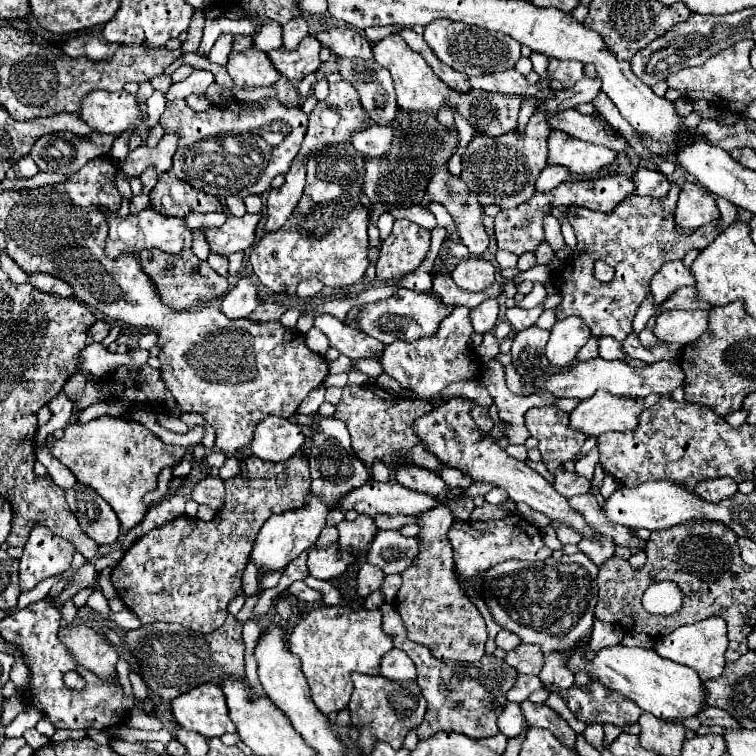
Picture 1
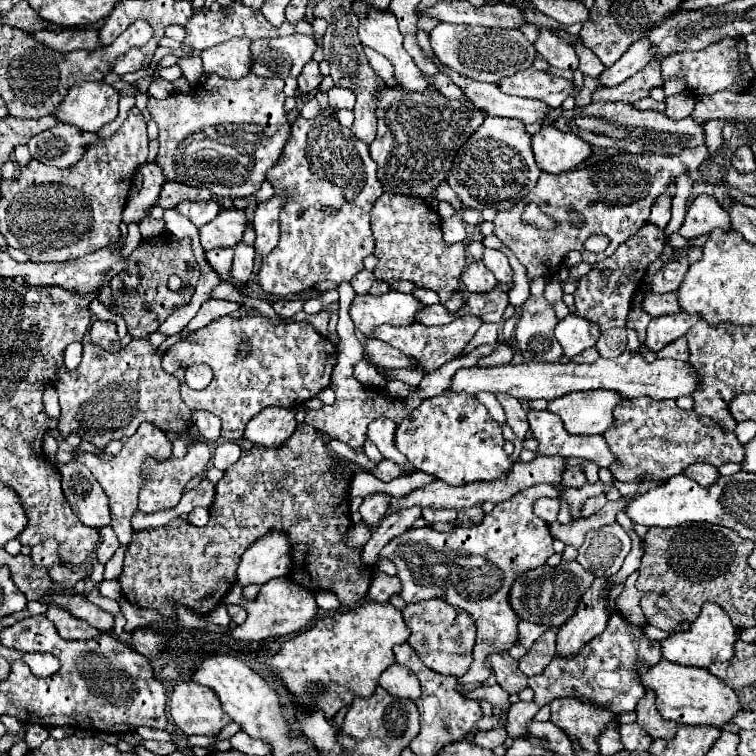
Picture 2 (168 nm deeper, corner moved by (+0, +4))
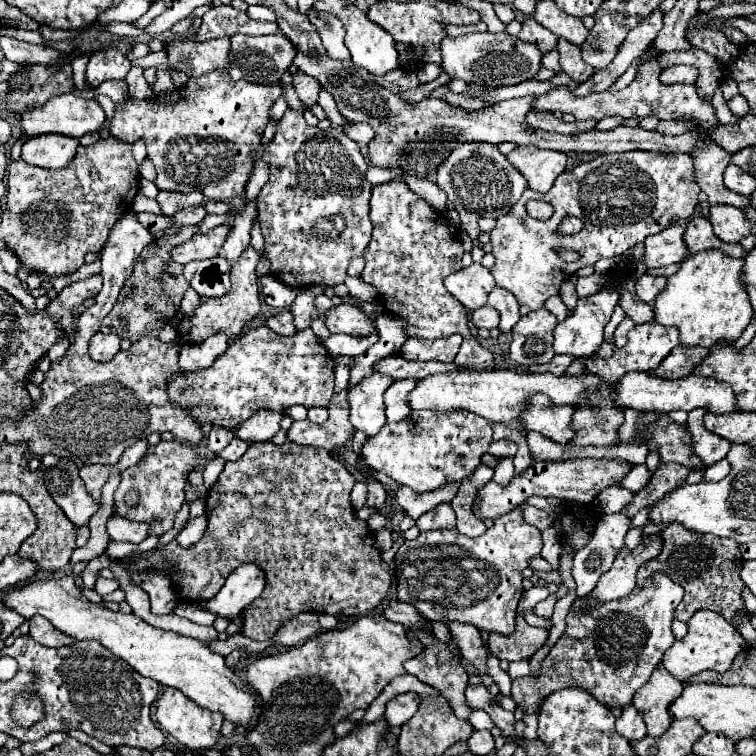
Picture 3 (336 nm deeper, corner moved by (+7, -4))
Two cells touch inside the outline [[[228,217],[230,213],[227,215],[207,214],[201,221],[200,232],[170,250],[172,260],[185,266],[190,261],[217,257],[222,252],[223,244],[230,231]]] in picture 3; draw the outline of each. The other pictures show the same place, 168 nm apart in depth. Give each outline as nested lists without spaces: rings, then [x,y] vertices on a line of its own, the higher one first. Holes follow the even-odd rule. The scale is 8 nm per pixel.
[[[227,213],[227,215],[207,214],[207,216],[204,217],[203,221],[201,221],[200,232],[206,233],[207,230],[213,229],[218,225],[228,224],[228,217],[230,217],[230,213]]]
[[[230,224],[218,225],[206,233],[198,232],[185,240],[184,243],[177,244],[171,252],[171,258],[176,263],[185,266],[190,261],[205,260],[217,257],[222,252],[223,244],[230,231]]]

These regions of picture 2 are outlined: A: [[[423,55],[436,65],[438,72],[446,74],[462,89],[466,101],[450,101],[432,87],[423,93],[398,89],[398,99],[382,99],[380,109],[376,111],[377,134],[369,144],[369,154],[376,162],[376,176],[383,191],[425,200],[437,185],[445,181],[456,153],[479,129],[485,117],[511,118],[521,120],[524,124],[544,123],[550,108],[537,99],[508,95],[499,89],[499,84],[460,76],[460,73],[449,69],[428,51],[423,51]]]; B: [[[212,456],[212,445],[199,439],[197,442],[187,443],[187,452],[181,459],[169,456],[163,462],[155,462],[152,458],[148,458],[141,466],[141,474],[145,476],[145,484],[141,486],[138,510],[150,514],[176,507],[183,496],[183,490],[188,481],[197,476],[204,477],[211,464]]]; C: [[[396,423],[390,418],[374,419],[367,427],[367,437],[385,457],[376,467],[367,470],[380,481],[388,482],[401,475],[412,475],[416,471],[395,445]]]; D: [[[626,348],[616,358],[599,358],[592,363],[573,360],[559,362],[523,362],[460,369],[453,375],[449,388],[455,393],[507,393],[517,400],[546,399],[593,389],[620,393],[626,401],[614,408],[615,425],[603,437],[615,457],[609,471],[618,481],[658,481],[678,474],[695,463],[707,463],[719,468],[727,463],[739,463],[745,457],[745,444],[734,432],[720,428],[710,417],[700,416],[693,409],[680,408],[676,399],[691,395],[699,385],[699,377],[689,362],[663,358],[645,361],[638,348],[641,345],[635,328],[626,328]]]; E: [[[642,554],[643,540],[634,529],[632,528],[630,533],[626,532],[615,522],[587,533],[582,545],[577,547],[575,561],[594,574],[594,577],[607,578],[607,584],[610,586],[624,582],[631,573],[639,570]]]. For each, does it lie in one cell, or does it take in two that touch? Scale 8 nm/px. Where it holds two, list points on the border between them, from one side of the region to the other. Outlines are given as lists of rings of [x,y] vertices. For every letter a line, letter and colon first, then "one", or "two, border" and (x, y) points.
A: two, border (466, 100), (480, 108), (487, 115)
B: one
C: two, border (384, 458), (393, 460), (400, 467), (403, 474)
D: two, border (626, 400), (640, 395), (647, 395), (653, 399), (671, 398), (675, 400)
E: two, border (630, 533), (628, 535), (630, 537), (630, 550), (618, 570), (607, 578)

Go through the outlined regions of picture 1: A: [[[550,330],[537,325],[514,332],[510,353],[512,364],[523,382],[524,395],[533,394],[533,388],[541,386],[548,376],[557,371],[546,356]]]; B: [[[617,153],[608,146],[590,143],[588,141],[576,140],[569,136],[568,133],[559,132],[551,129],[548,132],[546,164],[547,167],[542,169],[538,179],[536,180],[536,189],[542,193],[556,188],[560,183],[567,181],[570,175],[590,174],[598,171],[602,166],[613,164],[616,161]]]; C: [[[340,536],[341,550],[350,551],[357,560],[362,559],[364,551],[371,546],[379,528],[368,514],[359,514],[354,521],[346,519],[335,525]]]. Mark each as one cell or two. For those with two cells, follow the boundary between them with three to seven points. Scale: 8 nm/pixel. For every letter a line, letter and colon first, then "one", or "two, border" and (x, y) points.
A: one
B: two, border (547, 166), (559, 165), (564, 167), (570, 174)
C: one

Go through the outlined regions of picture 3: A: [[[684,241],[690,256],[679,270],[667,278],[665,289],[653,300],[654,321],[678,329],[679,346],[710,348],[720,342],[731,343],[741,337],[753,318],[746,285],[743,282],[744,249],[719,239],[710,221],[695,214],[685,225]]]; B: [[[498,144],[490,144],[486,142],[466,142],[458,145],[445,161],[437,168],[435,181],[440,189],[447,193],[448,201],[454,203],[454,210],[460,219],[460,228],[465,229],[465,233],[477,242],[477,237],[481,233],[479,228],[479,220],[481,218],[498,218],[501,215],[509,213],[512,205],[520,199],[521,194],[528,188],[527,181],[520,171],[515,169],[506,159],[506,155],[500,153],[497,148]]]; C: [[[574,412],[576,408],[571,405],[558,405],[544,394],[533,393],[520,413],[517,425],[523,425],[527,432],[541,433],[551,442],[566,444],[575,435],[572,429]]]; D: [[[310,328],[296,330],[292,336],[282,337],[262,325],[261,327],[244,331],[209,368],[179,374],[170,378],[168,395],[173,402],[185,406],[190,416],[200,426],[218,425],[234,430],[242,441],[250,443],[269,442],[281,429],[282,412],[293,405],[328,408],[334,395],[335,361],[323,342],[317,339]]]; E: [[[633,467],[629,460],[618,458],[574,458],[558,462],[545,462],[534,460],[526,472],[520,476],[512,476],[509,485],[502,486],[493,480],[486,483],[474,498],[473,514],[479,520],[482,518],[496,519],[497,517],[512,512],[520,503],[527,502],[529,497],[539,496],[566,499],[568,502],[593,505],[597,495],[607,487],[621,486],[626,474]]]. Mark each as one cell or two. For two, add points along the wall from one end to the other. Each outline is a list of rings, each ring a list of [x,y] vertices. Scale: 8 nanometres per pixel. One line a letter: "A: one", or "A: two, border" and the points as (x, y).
A: two, border (690, 254), (714, 248), (728, 256), (743, 258)
B: one
C: one
D: two, border (281, 413), (275, 410), (260, 408), (233, 429)
E: one

